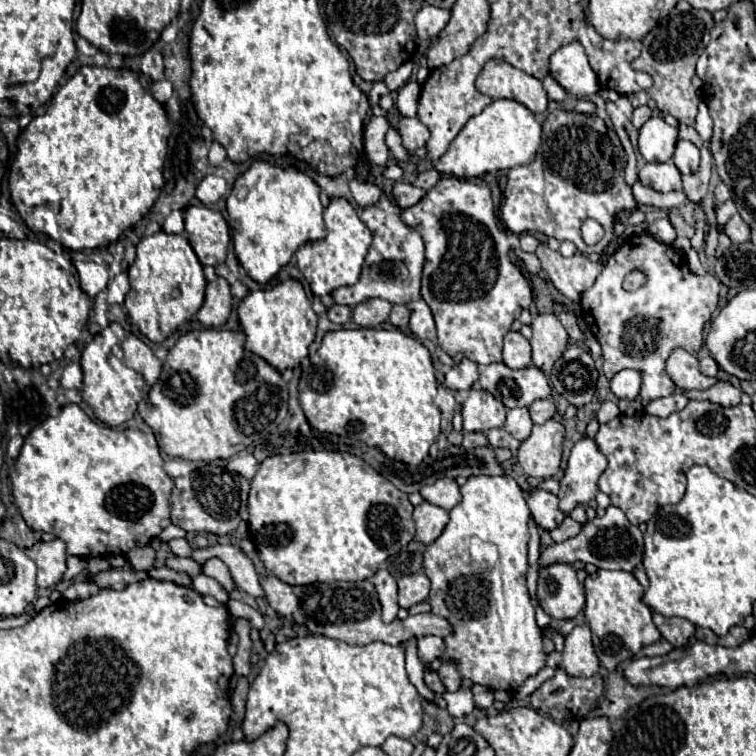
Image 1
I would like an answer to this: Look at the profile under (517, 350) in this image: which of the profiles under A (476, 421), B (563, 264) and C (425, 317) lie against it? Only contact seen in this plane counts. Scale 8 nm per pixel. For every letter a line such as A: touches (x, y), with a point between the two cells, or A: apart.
A: apart
B: apart
C: apart

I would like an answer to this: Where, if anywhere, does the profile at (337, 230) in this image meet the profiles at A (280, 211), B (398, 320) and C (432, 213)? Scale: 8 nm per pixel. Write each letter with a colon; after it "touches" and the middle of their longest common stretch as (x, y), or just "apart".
A: touches (314, 239)
B: apart
C: apart

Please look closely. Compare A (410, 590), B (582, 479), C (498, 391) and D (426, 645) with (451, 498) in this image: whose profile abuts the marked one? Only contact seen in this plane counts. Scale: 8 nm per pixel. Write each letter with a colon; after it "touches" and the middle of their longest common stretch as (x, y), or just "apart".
A: apart
B: apart
C: apart
D: apart

